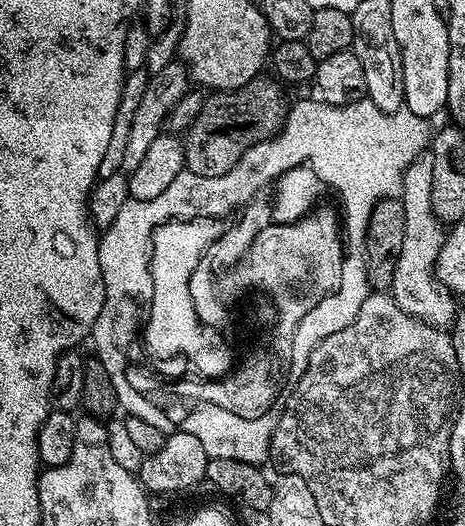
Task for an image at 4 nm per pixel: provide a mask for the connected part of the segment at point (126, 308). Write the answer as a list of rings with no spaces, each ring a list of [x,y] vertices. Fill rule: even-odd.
[[[319,99],[304,101],[297,109],[295,106],[294,111],[289,112],[288,118],[284,120],[284,125],[280,128],[280,132],[277,133],[275,137],[247,149],[245,153],[241,155],[239,163],[230,171],[226,171],[226,175],[203,177],[202,175],[194,175],[186,171],[188,191],[190,191],[190,227],[194,227],[194,197],[198,197],[198,199],[200,199],[200,215],[198,215],[198,201],[196,201],[196,223],[198,223],[198,221],[200,221],[200,223],[214,223],[214,233],[194,233],[194,229],[192,229],[192,231],[188,231],[188,237],[186,237],[184,241],[178,241],[178,245],[158,245],[158,243],[154,245],[154,241],[148,241],[148,231],[150,231],[152,223],[156,221],[156,211],[166,211],[166,215],[168,215],[168,209],[170,209],[174,215],[178,215],[178,209],[168,201],[168,199],[174,199],[174,183],[170,183],[170,187],[166,187],[166,191],[162,191],[162,195],[158,195],[158,199],[150,199],[149,201],[134,201],[130,199],[126,203],[122,203],[122,211],[118,211],[118,215],[114,215],[114,223],[110,223],[110,227],[103,230],[98,237],[100,247],[100,270],[102,271],[102,279],[104,280],[104,302],[102,303],[102,311],[98,315],[98,319],[94,323],[90,334],[90,341],[96,344],[95,356],[104,364],[106,371],[110,371],[110,379],[114,379],[114,391],[116,392],[119,408],[121,410],[125,409],[123,412],[127,414],[127,416],[146,419],[146,423],[158,427],[165,435],[175,432],[194,435],[202,442],[202,447],[206,447],[209,457],[217,457],[218,459],[242,459],[242,463],[263,466],[265,464],[264,460],[267,462],[270,457],[274,427],[286,407],[292,389],[298,383],[300,376],[306,371],[306,363],[308,362],[309,355],[312,354],[314,347],[322,339],[334,335],[334,331],[342,331],[346,327],[350,327],[350,323],[354,323],[354,315],[358,315],[358,307],[362,307],[362,303],[369,295],[370,286],[366,279],[366,267],[364,266],[364,236],[366,235],[366,227],[368,226],[368,220],[372,214],[372,208],[382,199],[395,197],[399,194],[400,184],[404,178],[404,169],[415,157],[419,157],[421,153],[429,148],[430,132],[428,133],[428,125],[429,122],[425,120],[425,118],[412,114],[407,108],[400,109],[397,113],[383,113],[381,109],[374,107],[372,101],[367,99],[355,101],[349,105],[327,105],[325,101]],[[296,161],[308,161],[308,163],[310,163],[310,169],[312,169],[314,173],[320,173],[320,175],[322,175],[324,179],[328,179],[328,181],[336,181],[338,189],[342,191],[342,195],[344,195],[344,199],[346,199],[346,207],[348,207],[348,237],[346,237],[344,273],[342,273],[342,279],[350,279],[350,285],[348,285],[348,287],[338,287],[338,291],[342,291],[342,293],[338,293],[336,297],[324,301],[318,309],[314,309],[314,311],[304,319],[304,323],[302,323],[302,327],[300,327],[300,333],[296,335],[296,345],[288,345],[288,347],[296,347],[294,361],[282,361],[282,363],[276,363],[276,365],[262,365],[262,361],[270,361],[270,359],[268,359],[270,349],[268,349],[268,341],[264,339],[264,337],[266,337],[266,323],[262,323],[264,319],[260,319],[264,311],[256,311],[256,309],[260,309],[260,307],[270,307],[270,305],[258,297],[254,285],[246,285],[248,279],[246,279],[244,273],[234,271],[232,265],[226,265],[228,261],[222,261],[222,263],[218,261],[218,263],[216,263],[216,287],[214,287],[214,281],[212,281],[212,267],[210,267],[210,271],[208,271],[208,267],[202,265],[202,263],[206,263],[208,253],[210,253],[216,245],[222,243],[222,235],[234,235],[234,231],[240,229],[244,223],[254,223],[254,221],[260,221],[260,219],[264,217],[262,211],[260,211],[260,215],[256,215],[256,217],[246,217],[246,215],[250,215],[252,211],[262,209],[262,207],[260,207],[262,201],[254,201],[254,199],[242,199],[242,201],[238,201],[238,211],[240,211],[244,217],[240,219],[240,223],[232,225],[232,221],[228,221],[228,219],[210,221],[210,217],[204,213],[202,199],[206,201],[206,207],[208,207],[208,209],[214,209],[216,205],[222,205],[222,203],[236,203],[236,201],[228,201],[228,197],[236,195],[240,187],[242,187],[242,193],[244,193],[244,191],[252,193],[254,189],[258,189],[260,185],[264,185],[270,177],[274,177],[274,181],[280,185],[280,179],[286,179],[286,177],[288,177],[288,171],[290,171],[292,163],[296,163]],[[194,179],[198,179],[198,193],[200,193],[200,195],[194,195]]]

